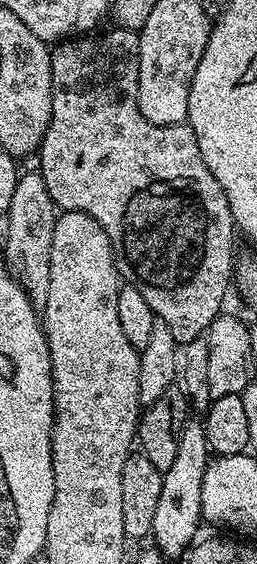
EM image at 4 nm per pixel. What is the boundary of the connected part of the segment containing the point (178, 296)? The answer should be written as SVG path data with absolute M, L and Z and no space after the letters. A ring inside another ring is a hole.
M121 26L111 27L111 32L106 32L103 36L99 34L86 34L81 38L67 38L61 42L55 43L50 49L50 57L52 58L52 118L48 122L48 130L42 139L42 146L36 153L37 167L44 178L44 186L48 186L48 194L52 194L52 202L55 209L65 210L68 212L83 212L92 218L96 218L96 222L100 222L100 226L104 226L104 234L108 234L108 238L112 242L112 250L114 251L114 263L118 265L118 271L129 283L135 284L140 290L140 294L144 294L144 299L148 302L148 306L152 306L155 317L164 322L164 326L168 326L172 338L176 338L179 346L192 342L198 336L205 336L210 328L210 324L223 311L222 303L226 300L226 291L232 288L232 273L236 263L236 251L234 252L234 236L236 237L236 229L234 227L234 219L232 218L232 210L228 206L228 198L224 194L224 190L220 186L220 182L216 182L216 178L212 174L212 170L208 170L208 166L204 162L204 154L200 154L200 146L196 142L196 134L190 128L189 123L173 124L172 126L156 126L152 122L148 122L148 118L144 118L144 114L140 114L140 106L138 105L138 32L133 28L123 28Z

